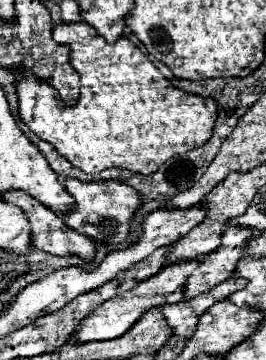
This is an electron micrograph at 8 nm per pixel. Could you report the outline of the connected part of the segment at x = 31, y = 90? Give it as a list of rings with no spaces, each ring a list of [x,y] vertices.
[[[86,22],[58,24],[52,32],[56,42],[70,48],[72,68],[80,74],[82,84],[80,100],[74,106],[60,104],[52,86],[22,72],[16,74],[20,118],[30,132],[50,142],[72,166],[86,174],[98,174],[106,168],[126,168],[148,176],[172,156],[210,140],[218,112],[216,100],[186,94],[174,88],[162,74],[154,74],[152,62],[128,38],[108,44]]]

